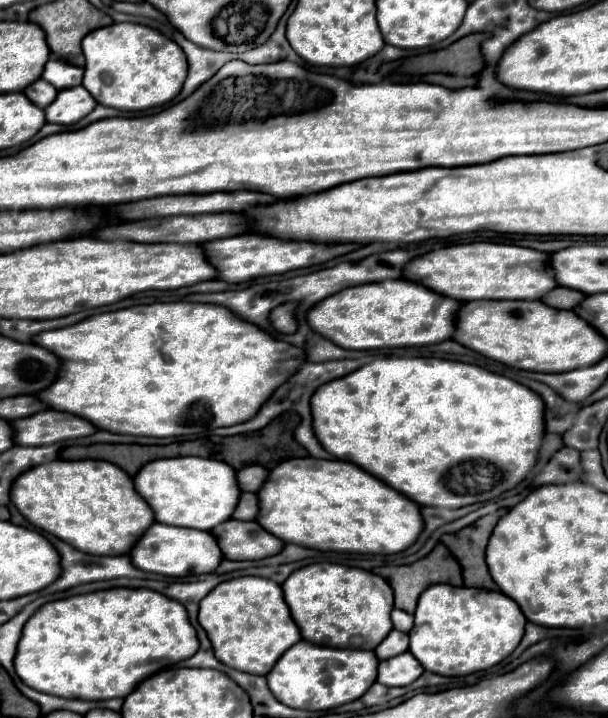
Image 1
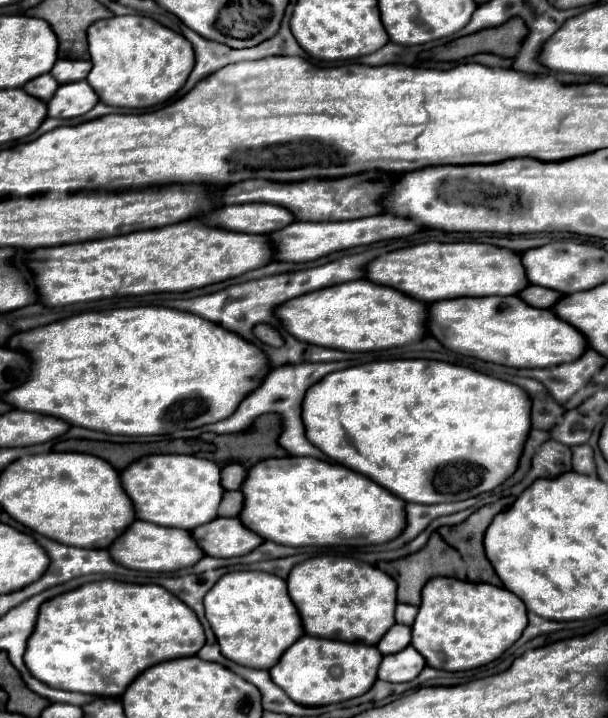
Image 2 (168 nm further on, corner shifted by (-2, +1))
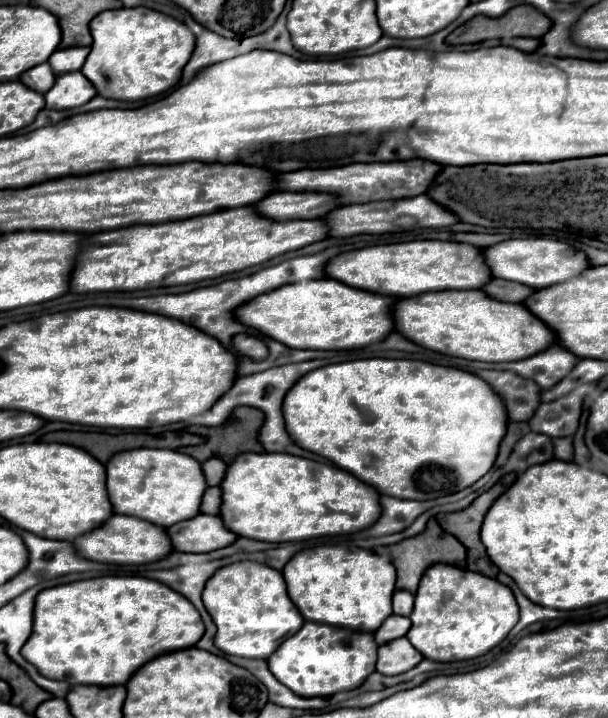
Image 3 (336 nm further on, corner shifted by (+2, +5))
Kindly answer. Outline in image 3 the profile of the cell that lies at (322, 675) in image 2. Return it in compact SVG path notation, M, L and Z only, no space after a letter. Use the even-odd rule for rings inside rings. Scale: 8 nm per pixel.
M305 622L303 628L287 638L267 660L269 670L279 678L279 682L303 698L333 696L337 692L359 688L367 676L375 672L375 662L377 642L373 634L353 632L343 638L333 638L329 626L319 626L315 622Z

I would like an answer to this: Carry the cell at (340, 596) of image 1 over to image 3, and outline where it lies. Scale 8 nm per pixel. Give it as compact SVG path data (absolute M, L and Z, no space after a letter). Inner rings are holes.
M317 546L309 550L297 552L287 566L283 568L283 578L287 582L287 592L293 604L299 608L303 618L307 622L317 624L329 624L337 628L349 628L349 630L361 630L361 632L375 632L389 614L393 614L391 598L395 590L395 566L369 550L361 548L347 548L347 546Z

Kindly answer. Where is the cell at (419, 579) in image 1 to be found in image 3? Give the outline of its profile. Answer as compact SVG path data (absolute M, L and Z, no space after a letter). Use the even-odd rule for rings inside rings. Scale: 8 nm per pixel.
M431 518L425 528L425 532L421 532L419 536L413 536L413 538L407 538L399 544L393 544L393 546L383 546L383 548L377 548L375 550L377 554L387 554L393 562L393 566L397 568L397 588L399 590L407 590L411 594L417 592L417 586L419 586L419 580L423 576L423 572L433 566L433 564L453 564L453 566L463 566L465 564L465 548L463 544L451 536L451 534L445 534L435 518Z

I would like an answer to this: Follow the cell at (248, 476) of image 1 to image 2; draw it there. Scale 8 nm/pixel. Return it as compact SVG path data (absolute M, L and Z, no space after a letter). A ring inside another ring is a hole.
M227 464L221 468L221 486L225 490L239 490L243 480L247 476L247 470L239 464Z

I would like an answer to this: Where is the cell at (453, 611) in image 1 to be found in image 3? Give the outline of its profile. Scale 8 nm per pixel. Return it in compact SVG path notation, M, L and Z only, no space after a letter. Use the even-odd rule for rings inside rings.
M449 564L431 566L415 594L409 642L429 660L457 662L487 654L519 622L519 606L513 592L501 582Z

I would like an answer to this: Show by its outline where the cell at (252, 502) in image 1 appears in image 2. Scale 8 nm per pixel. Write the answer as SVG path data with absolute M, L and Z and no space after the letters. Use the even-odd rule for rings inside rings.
M225 492L223 494L223 500L219 504L217 516L235 518L235 516L239 516L241 508L243 508L243 494L241 492Z

